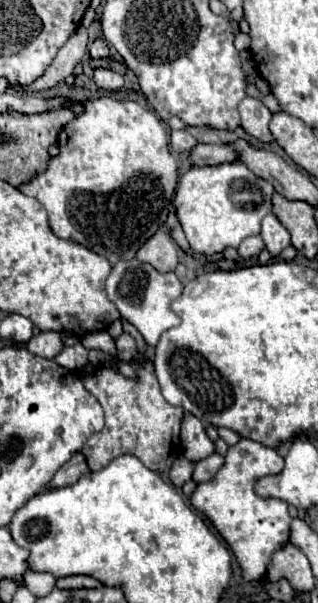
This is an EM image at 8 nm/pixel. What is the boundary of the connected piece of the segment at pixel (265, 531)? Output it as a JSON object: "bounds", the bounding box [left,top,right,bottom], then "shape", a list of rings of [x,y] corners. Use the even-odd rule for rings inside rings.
{"bounds":[190,440,292,580],"shape":[[[240,440],[228,448],[226,462],[218,474],[210,482],[198,484],[190,496],[192,506],[210,518],[210,522],[232,548],[246,580],[264,578],[272,552],[288,542],[292,520],[288,514],[288,504],[278,498],[262,498],[254,488],[262,476],[276,476],[282,472],[282,468],[284,458],[276,450],[266,448],[254,440]]]}

